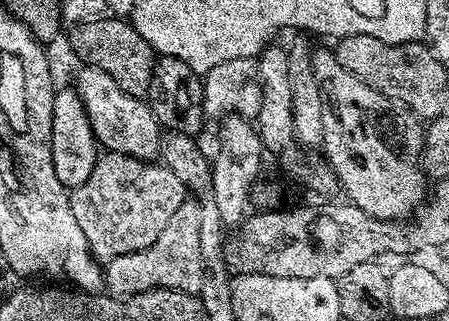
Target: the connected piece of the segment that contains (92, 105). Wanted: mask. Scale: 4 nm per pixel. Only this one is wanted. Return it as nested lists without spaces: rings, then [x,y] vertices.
[[[91,66],[81,69],[74,81],[74,87],[82,98],[82,106],[86,106],[86,114],[90,118],[97,145],[101,149],[133,156],[139,160],[155,161],[161,155],[162,126],[156,121],[150,105],[141,97],[126,94],[126,90],[122,90],[114,82],[114,78],[106,74],[106,70]]]

